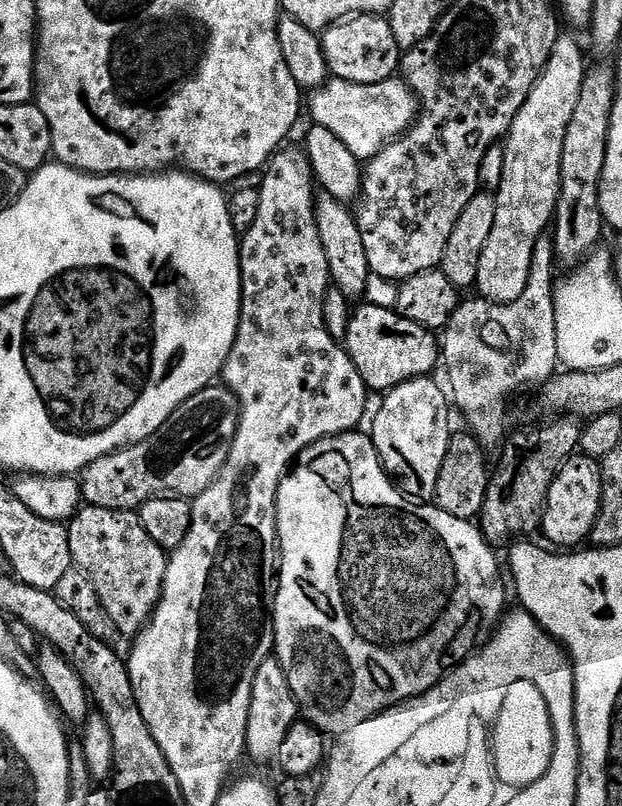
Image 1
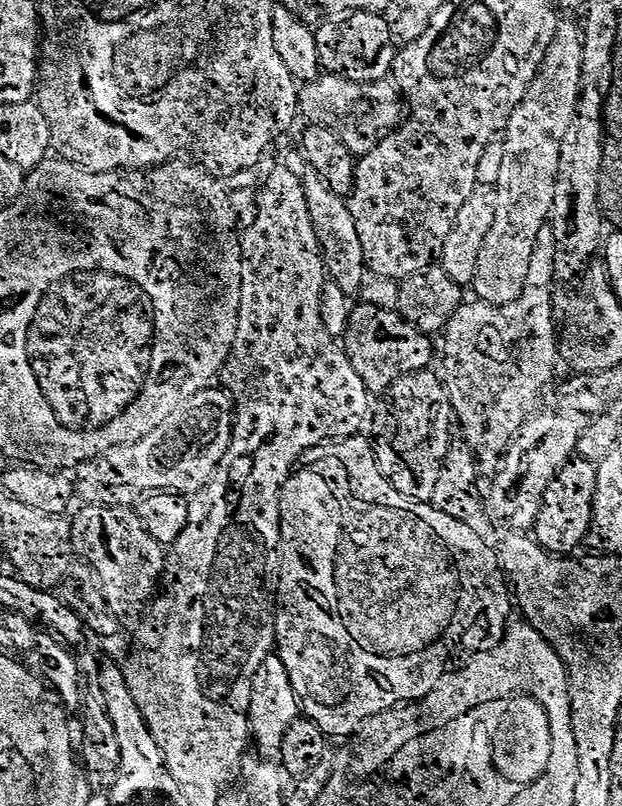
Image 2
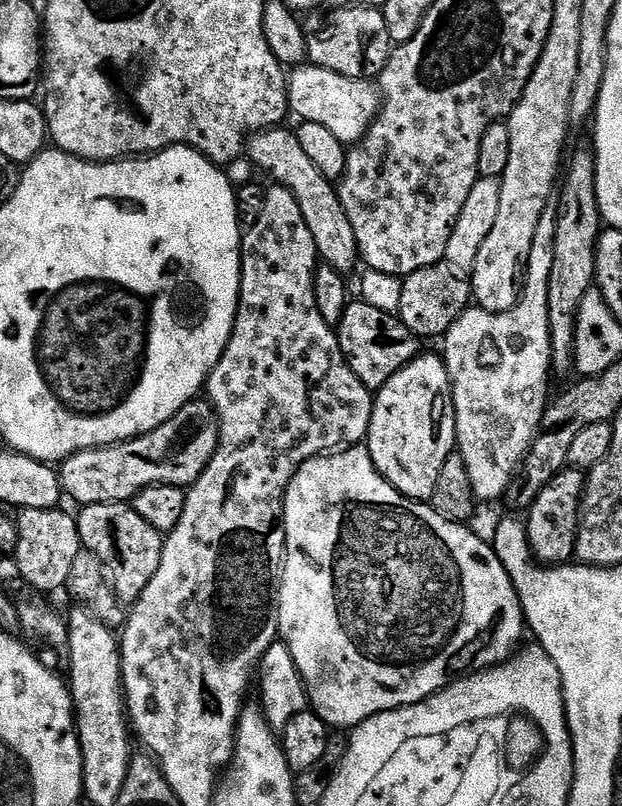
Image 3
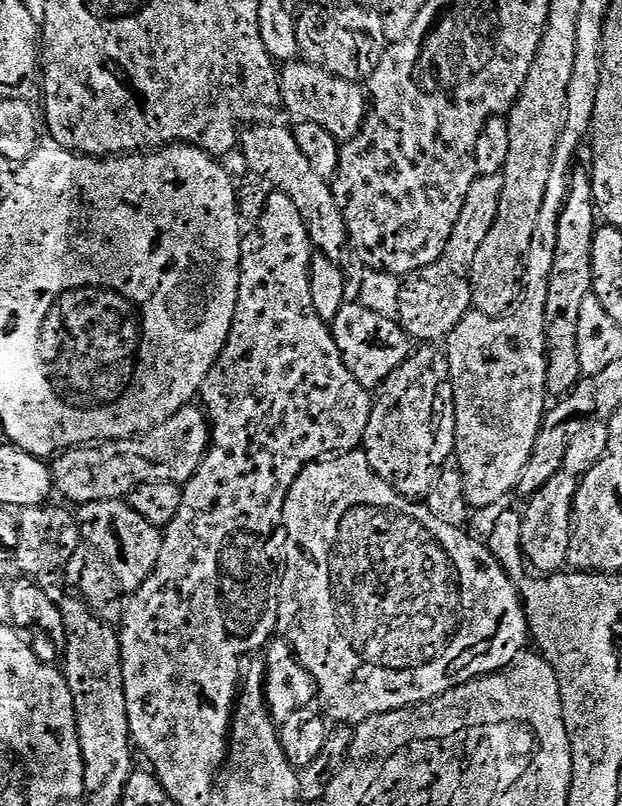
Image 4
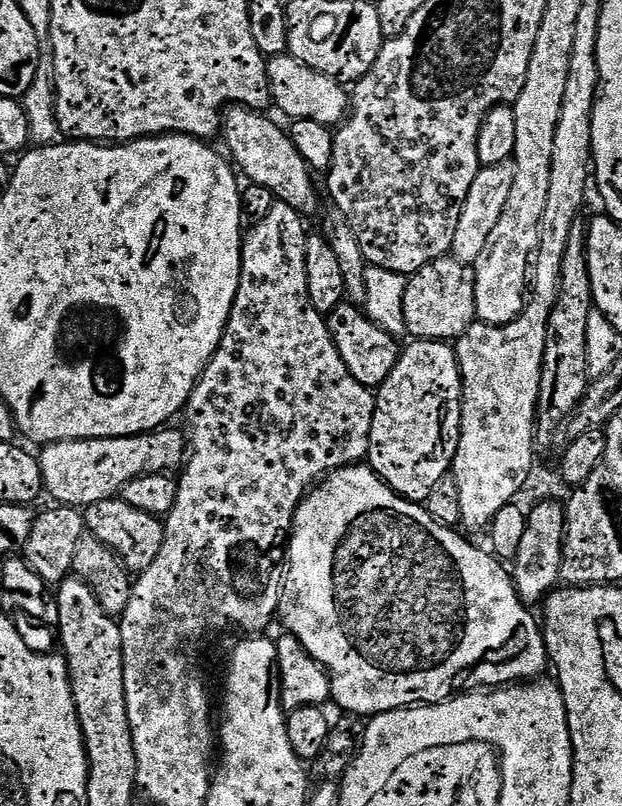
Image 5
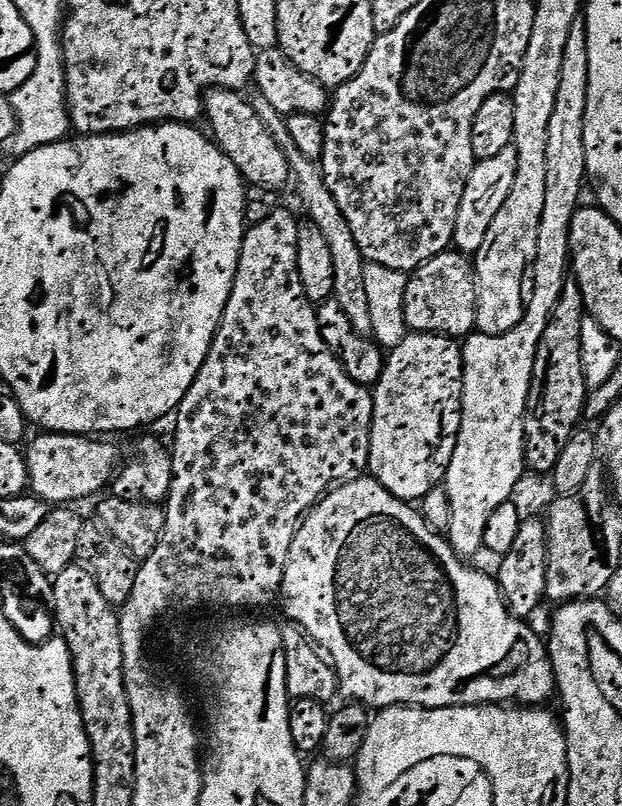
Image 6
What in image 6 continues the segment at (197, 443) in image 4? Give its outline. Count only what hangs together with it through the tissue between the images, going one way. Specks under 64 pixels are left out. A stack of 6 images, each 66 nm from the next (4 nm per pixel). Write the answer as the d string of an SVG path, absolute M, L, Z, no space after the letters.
M65 432L40 434L26 448L31 495L40 497L49 506L72 506L77 503L75 500L99 497L99 492L111 485L122 464L115 446L104 440L107 439L93 438L91 435L71 436Z

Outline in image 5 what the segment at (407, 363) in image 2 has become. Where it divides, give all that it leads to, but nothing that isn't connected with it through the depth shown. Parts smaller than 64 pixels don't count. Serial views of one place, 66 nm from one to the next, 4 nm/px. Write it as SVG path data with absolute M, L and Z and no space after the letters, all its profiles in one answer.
M343 303L332 312L327 313L328 333L332 335L334 346L350 374L362 387L369 390L379 389L381 384L390 378L394 366L400 361L402 344L397 337L392 336L382 326L378 326L368 317L363 307Z

